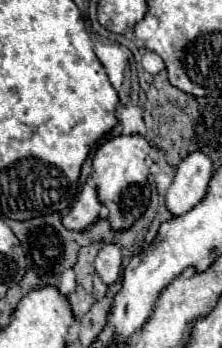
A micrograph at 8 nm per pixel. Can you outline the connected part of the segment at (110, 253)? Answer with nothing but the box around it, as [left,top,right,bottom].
[95,244,121,286]

